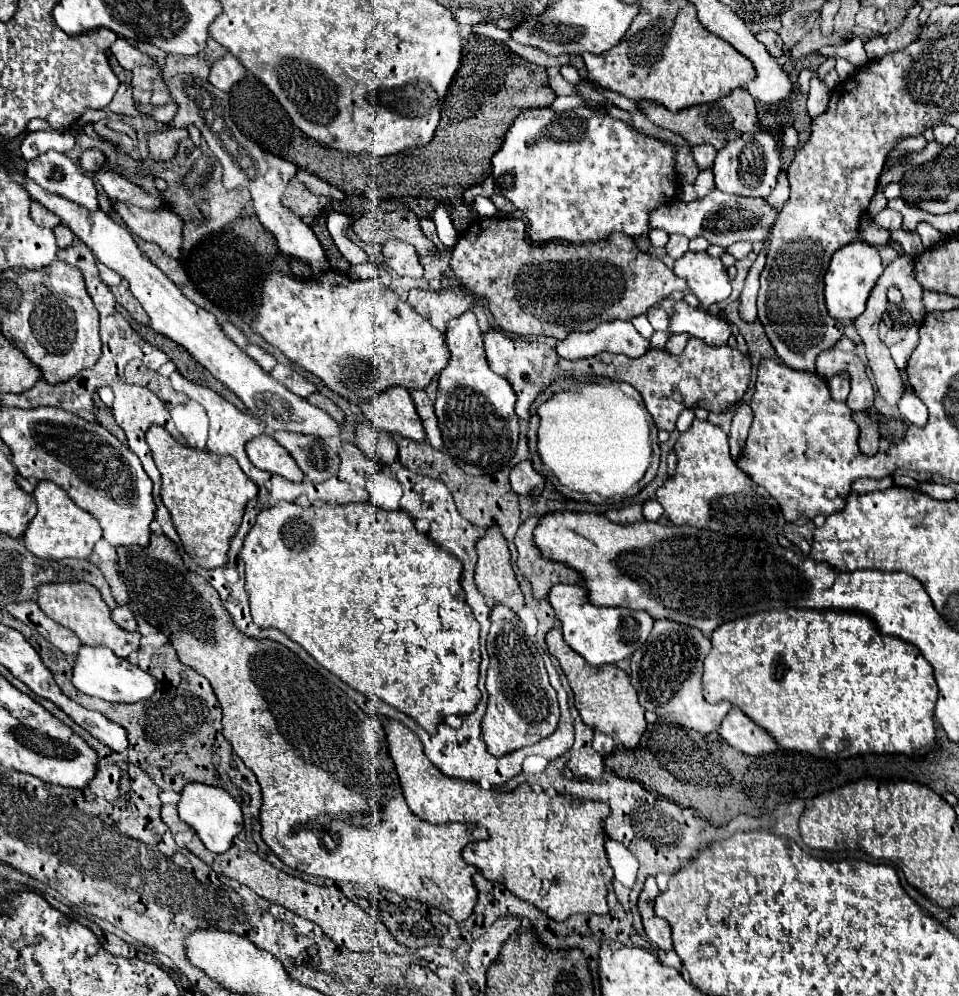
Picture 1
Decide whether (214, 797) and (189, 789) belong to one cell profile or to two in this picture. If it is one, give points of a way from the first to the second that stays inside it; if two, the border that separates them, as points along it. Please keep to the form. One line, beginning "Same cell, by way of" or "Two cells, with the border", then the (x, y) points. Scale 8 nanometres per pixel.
Same cell, by way of (202, 793)

